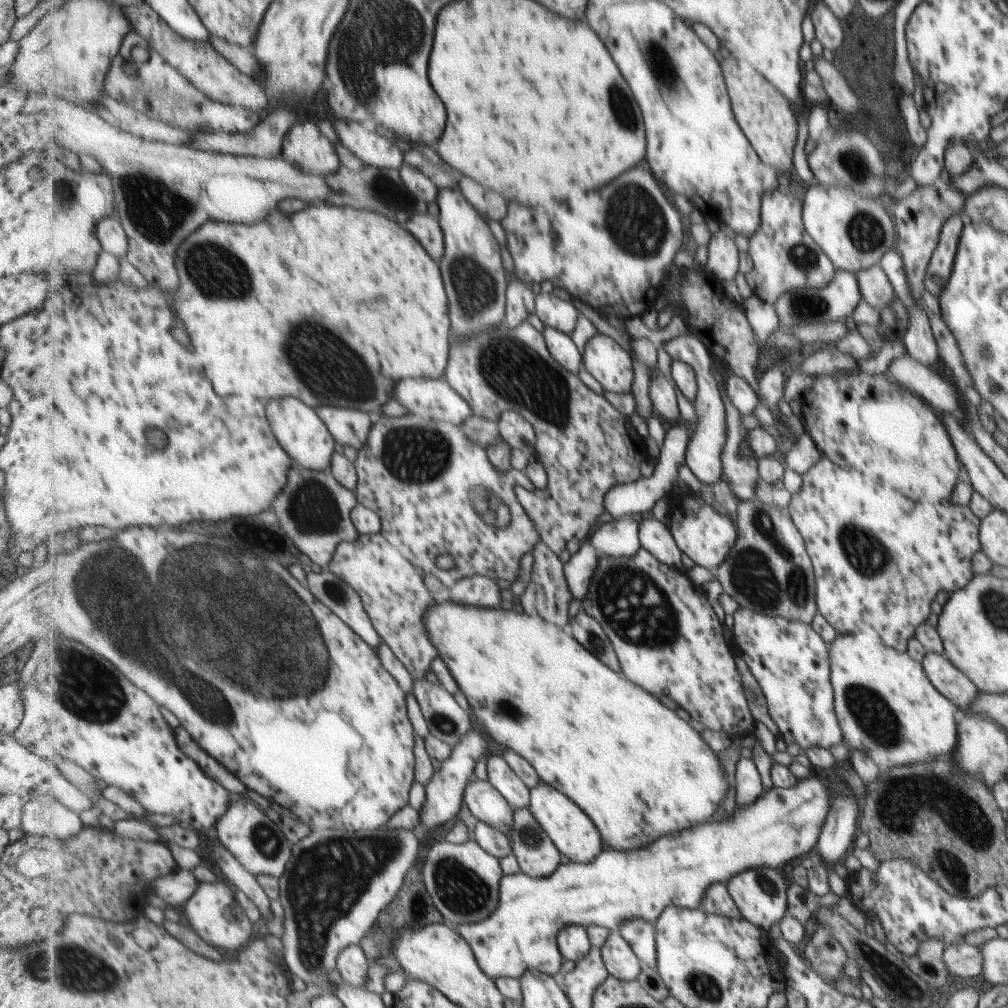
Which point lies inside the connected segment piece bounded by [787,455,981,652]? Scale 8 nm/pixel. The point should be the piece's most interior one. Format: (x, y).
(890, 566)

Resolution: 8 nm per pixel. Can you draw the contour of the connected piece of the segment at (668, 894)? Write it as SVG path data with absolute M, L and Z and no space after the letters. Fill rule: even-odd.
M811 771L807 778L797 780L789 790L781 787L767 789L755 804L735 810L731 818L719 822L711 820L677 834L667 834L651 846L630 851L609 847L593 862L562 864L547 877L535 877L525 872L505 875L502 878L498 909L485 921L459 925L457 930L470 942L478 963L495 982L501 977L520 979L527 971L557 974L563 966L564 958L558 946L558 934L569 925L583 925L586 928L595 925L613 932L633 919L656 924L668 906L701 908L705 894L713 882L726 883L734 875L763 866L780 871L783 864L809 852L815 846L819 828L823 828L825 812L829 811L829 798L828 786L819 775Z

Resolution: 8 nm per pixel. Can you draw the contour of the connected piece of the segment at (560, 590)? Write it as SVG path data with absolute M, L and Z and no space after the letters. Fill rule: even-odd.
M539 541L531 553L534 558L531 581L523 593L518 596L520 612L525 612L529 616L539 616L545 622L548 622L545 619L547 618L549 622L555 622L560 627L569 626L569 606L571 606L572 595L565 576L566 558L555 554L543 541Z

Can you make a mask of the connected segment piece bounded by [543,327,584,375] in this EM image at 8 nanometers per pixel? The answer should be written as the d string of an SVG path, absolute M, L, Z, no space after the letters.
M546 327L543 331L551 354L567 369L577 375L582 370L584 358L570 334L555 327Z

